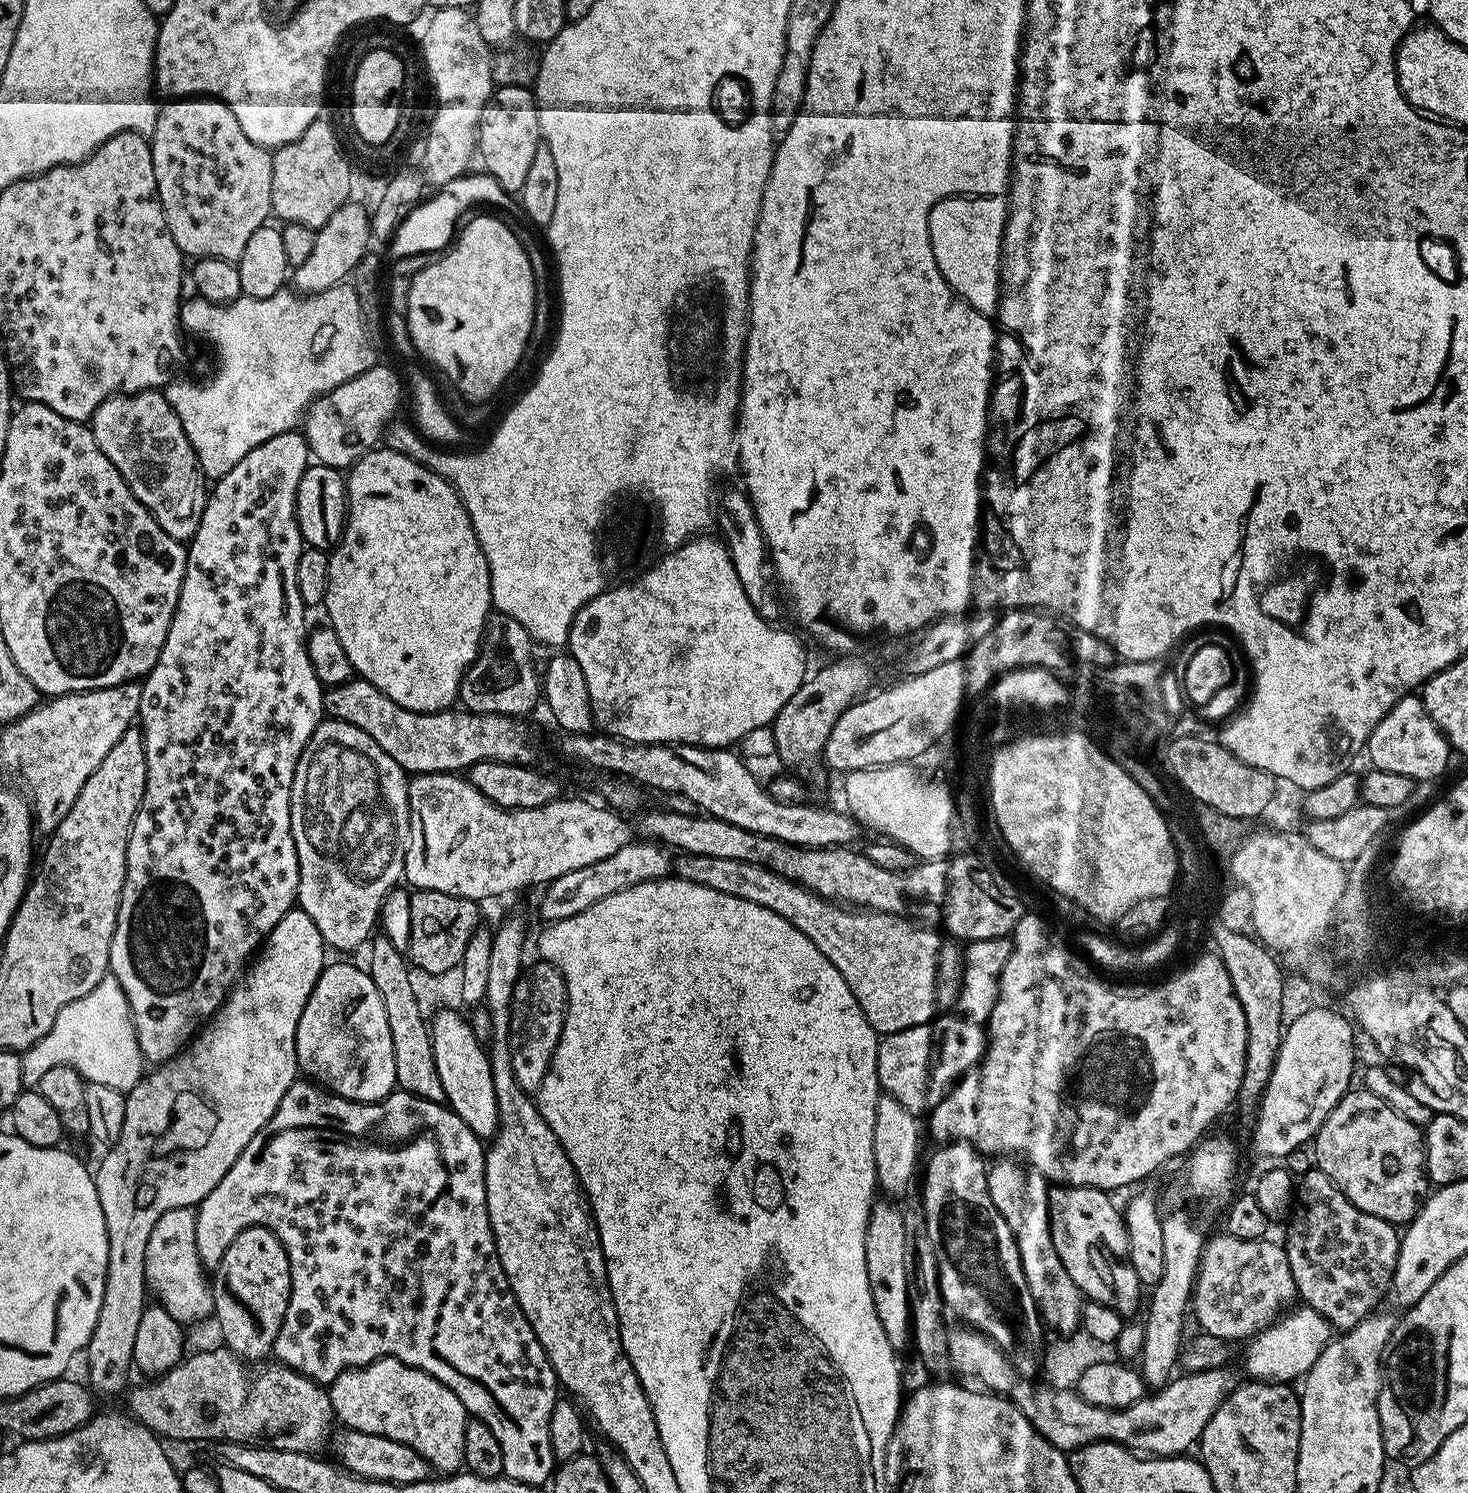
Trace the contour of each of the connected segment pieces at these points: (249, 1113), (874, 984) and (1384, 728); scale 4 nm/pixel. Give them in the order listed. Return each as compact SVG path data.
M298 906L293 907L292 911L282 918L282 922L278 922L278 926L274 926L274 930L268 935L267 940L264 941L259 949L258 955L251 961L247 971L232 985L232 991L224 997L223 1004L221 1004L220 1009L217 1010L207 1027L179 1054L167 1061L166 1066L160 1066L155 1070L149 1071L127 1093L126 1118L122 1122L122 1135L118 1138L116 1144L111 1145L105 1151L108 1153L101 1158L100 1169L95 1169L94 1172L96 1189L98 1190L98 1202L102 1206L102 1214L106 1218L106 1238L108 1239L106 1294L102 1294L102 1310L98 1310L98 1326L94 1326L94 1334L90 1338L86 1349L89 1364L89 1381L87 1380L87 1383L97 1393L120 1391L123 1393L129 1387L128 1371L131 1373L134 1368L132 1363L134 1338L138 1338L138 1326L142 1326L144 1310L150 1300L150 1289L146 1278L146 1246L150 1242L150 1234L153 1232L154 1226L158 1226L158 1218L162 1218L162 1214L173 1212L175 1208L200 1205L206 1198L206 1194L210 1194L210 1190L214 1190L214 1186L218 1186L218 1182L222 1182L222 1178L226 1178L226 1170L230 1170L230 1166L234 1166L234 1162L238 1162L238 1154L242 1154L242 1150L246 1150L250 1138L254 1138L254 1134L258 1134L258 1130L262 1130L262 1126L266 1126L266 1122L270 1122L270 1118L278 1110L278 1102L282 1102L282 1094L286 1094L286 1090L290 1090L290 1086L297 1083L296 1027L298 1026L298 1018L302 1018L302 1010L318 982L320 971L326 966L324 952L326 953L324 939L322 934L318 934L318 926L314 926L314 921L310 919L310 914L306 914Z
M682 854L675 859L674 872L686 882L710 886L710 890L734 894L734 898L746 898L746 902L754 902L754 906L766 906L766 910L774 910L774 914L786 918L790 926L802 930L802 934L834 962L838 974L846 978L846 986L850 986L862 1014L866 1014L870 1026L878 1034L930 1024L938 1015L936 1004L940 1010L948 1010L957 999L962 948L943 931L923 928L920 925L923 923L912 918L861 910L827 900L766 866L738 862L738 858Z
M1409 694L1390 709L1374 726L1366 745L1371 767L1390 770L1390 774L1406 774L1414 782L1436 780L1448 768L1448 740L1438 730L1434 718L1426 714L1426 706L1419 695Z

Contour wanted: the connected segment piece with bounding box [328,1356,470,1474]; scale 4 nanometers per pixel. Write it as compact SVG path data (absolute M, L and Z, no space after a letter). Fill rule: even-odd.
M383 1356L361 1368L350 1368L328 1388L332 1414L345 1429L394 1438L413 1448L437 1473L452 1474L464 1462L464 1435L469 1415L458 1394L438 1378Z

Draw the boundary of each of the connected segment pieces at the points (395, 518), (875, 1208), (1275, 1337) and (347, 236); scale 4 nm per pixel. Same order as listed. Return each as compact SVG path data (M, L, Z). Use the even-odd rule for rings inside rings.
M377 446L367 452L361 460L356 461L346 472L348 485L348 521L344 524L342 538L331 549L330 578L326 586L326 598L322 605L328 611L327 623L342 638L342 647L350 658L353 669L363 679L368 680L382 694L394 698L398 706L415 712L443 712L457 703L460 695L460 683L471 664L476 661L480 652L480 641L484 638L484 628L488 625L488 617L493 611L492 591L490 590L490 570L486 562L486 554L482 554L482 546L474 534L474 526L468 517L468 511L460 501L448 481L442 479L437 472L431 472L426 466L406 458L406 454L398 454L394 450Z
M888 1198L877 1199L870 1210L870 1218L866 1226L866 1278L870 1282L870 1298L874 1298L874 1310L878 1314L878 1322L882 1322L882 1330L886 1330L886 1338L890 1346L897 1350L903 1350L906 1346L908 1348L913 1343L911 1302L910 1295L907 1293L905 1247L906 1229L901 1205Z
M1296 1306L1271 1324L1264 1332L1257 1332L1247 1341L1244 1368L1256 1382L1293 1382L1307 1376L1314 1362L1320 1360L1325 1346L1333 1339L1334 1329L1322 1314L1313 1308Z
M355 202L342 205L334 210L330 222L315 229L315 238L310 258L300 268L293 268L290 272L291 287L304 294L325 292L335 284L345 283L353 275L359 260L370 251L368 243L374 240L369 209Z

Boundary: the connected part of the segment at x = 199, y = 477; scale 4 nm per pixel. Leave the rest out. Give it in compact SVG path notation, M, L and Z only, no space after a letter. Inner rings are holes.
M163 391L111 396L94 410L90 427L98 450L114 462L134 498L146 506L158 526L162 526L170 538L191 541L198 522L202 522L206 477L190 446L190 438L186 438L186 430L182 430L182 422L178 422L178 414L174 414L170 402L166 402Z

